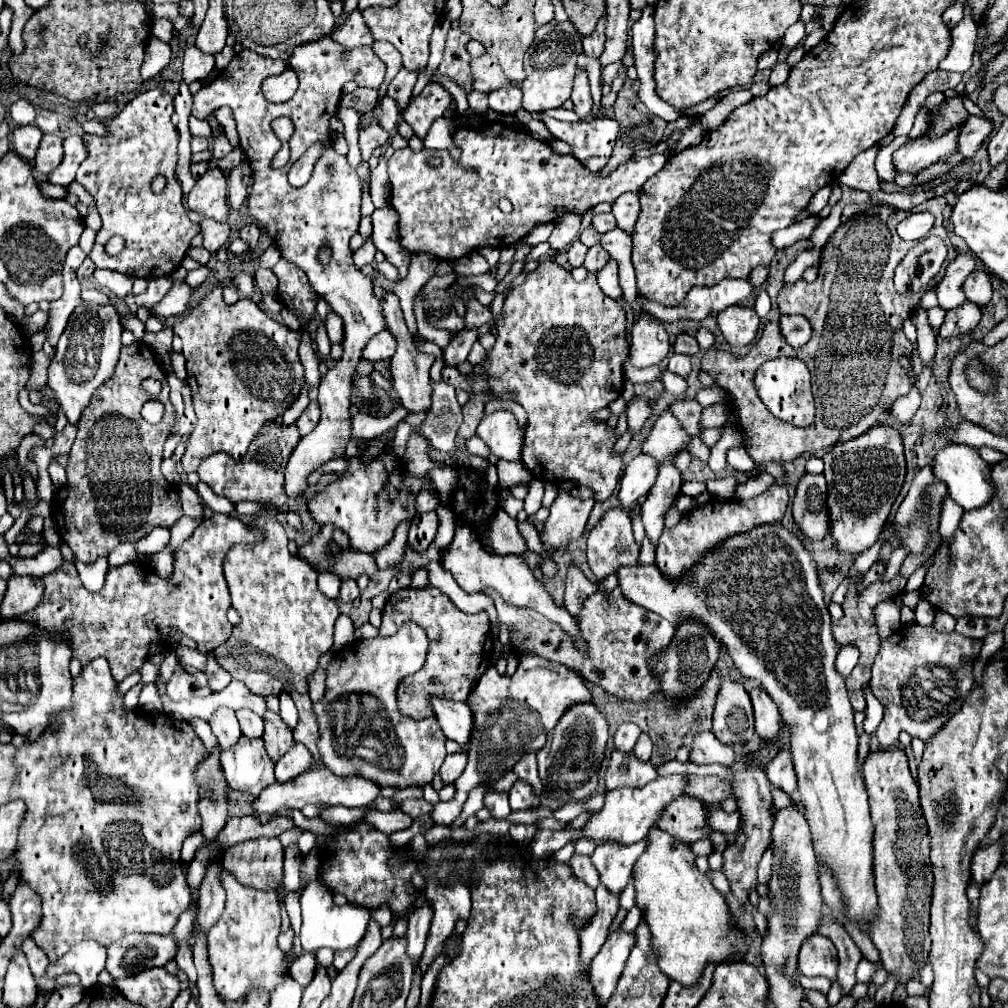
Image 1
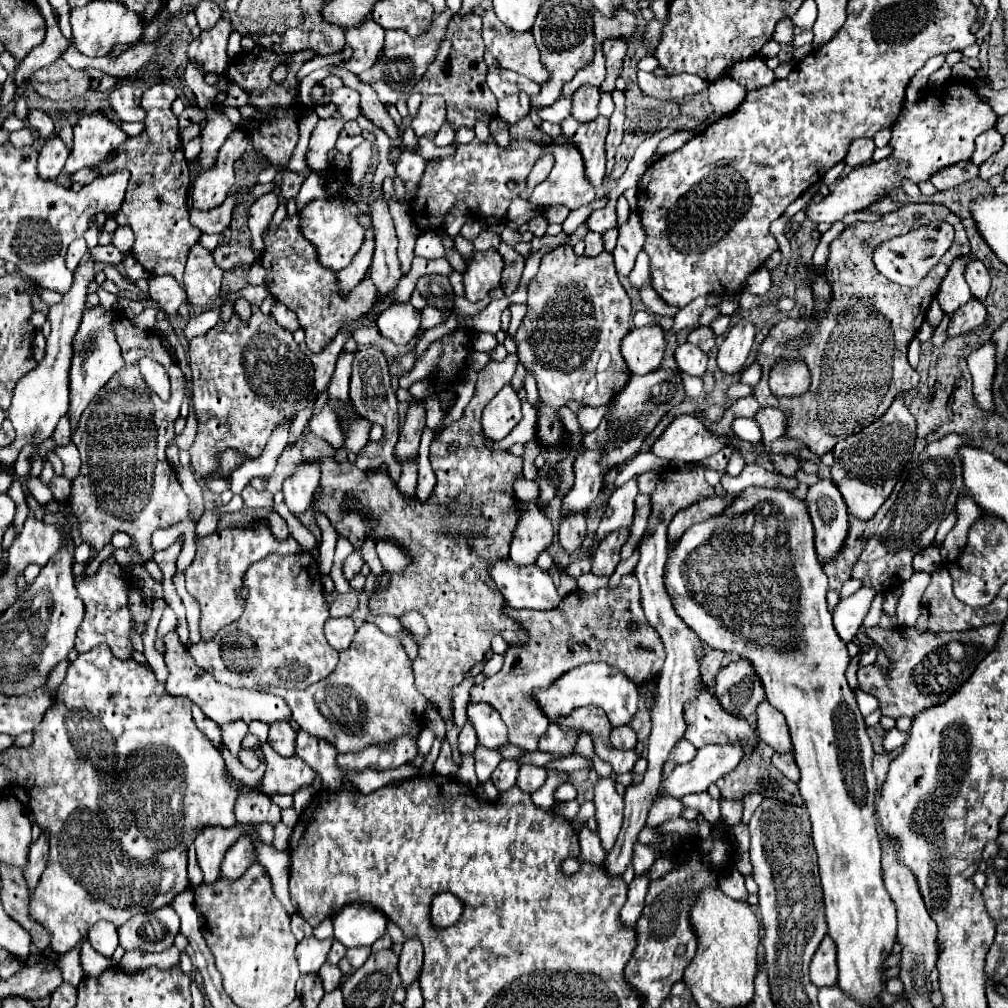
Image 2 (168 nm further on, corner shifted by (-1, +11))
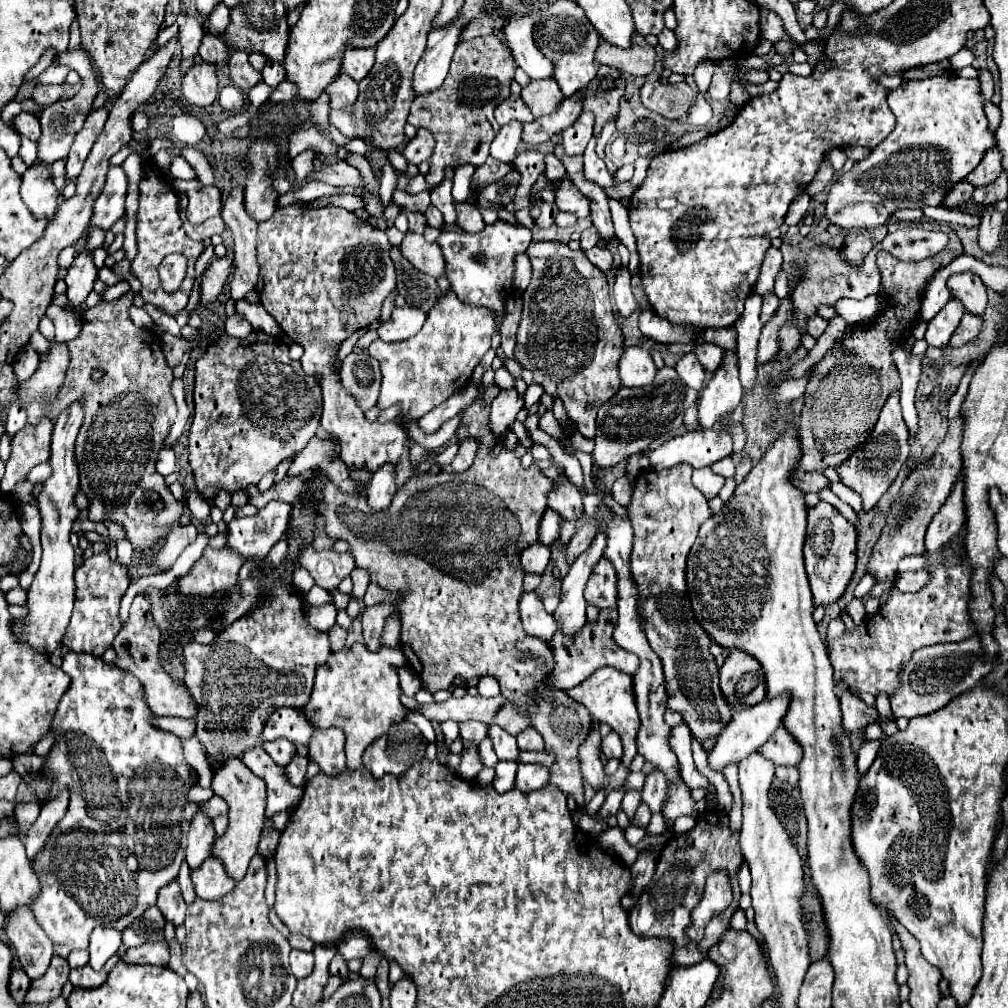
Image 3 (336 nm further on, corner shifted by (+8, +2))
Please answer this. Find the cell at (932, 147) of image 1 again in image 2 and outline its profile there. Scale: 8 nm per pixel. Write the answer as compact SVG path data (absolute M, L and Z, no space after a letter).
M948 79L942 85L928 87L918 101L904 101L902 113L894 123L890 147L892 155L878 161L852 169L844 179L836 183L836 187L826 195L820 203L808 209L808 219L814 223L836 223L846 215L866 211L876 201L890 197L892 193L902 189L902 181L910 179L920 185L928 181L934 173L956 165L960 161L968 161L976 149L976 137L996 125L998 115L992 107L976 95L972 83L962 79Z

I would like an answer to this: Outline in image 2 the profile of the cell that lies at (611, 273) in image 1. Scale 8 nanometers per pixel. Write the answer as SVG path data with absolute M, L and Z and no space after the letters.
M632 213L630 221L626 225L620 225L618 229L620 229L620 237L618 237L618 245L614 249L616 271L622 273L624 277L628 277L646 237L644 237L644 229L640 225L640 217L636 213Z

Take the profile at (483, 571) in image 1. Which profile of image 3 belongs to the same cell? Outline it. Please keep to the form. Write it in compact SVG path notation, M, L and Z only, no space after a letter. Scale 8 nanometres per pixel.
M523 592L519 598L519 612L527 634L549 640L555 632L553 616L543 608L541 598L535 592Z

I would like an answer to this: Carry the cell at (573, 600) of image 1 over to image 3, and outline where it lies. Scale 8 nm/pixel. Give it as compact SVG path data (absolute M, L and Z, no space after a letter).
M555 470L553 478L559 482L559 488L549 492L549 498L547 498L549 508L553 508L555 512L559 512L559 516L563 520L577 520L577 518L581 518L581 514L583 514L581 492L569 480L563 480L557 474L557 470Z

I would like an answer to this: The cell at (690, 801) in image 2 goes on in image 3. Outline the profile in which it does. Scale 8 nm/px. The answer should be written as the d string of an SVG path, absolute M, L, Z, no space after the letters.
M653 772L647 776L643 786L643 802L651 808L651 812L661 812L667 802L667 778L663 774Z

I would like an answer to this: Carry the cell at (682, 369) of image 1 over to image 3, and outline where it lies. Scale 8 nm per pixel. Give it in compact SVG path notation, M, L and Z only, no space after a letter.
M683 354L675 364L675 372L679 374L679 378L683 378L683 382L687 382L687 386L691 386L695 390L703 388L705 370L699 364L695 354Z

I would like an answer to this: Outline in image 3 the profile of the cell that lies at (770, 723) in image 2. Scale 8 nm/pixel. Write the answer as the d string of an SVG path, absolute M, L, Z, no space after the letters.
M783 728L775 730L775 734L759 748L759 752L775 766L797 766L803 754L801 746Z

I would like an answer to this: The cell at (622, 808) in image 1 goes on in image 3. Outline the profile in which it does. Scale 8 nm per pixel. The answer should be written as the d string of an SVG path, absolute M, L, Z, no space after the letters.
M779 694L777 698L771 698L771 700L765 698L763 702L759 702L757 706L751 706L751 708L743 708L743 710L735 708L731 722L725 726L725 730L717 738L717 744L707 754L709 768L713 772L721 774L725 770L725 766L737 764L743 758L747 758L747 754L757 752L769 740L769 736L781 726L781 720L783 720L783 714L787 712L787 706L789 706L787 694Z

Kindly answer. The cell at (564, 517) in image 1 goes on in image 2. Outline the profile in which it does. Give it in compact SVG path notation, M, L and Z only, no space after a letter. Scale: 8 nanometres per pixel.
M658 369L642 377L632 375L628 385L614 397L612 409L604 415L600 427L592 433L586 433L582 439L582 451L574 461L574 475L576 475L574 487L564 497L562 517L576 511L586 513L594 503L594 499L598 497L604 485L604 477L610 473L610 469L634 457L634 453L638 453L640 445L654 431L660 419L668 411L672 411L674 405L680 405L684 399L686 399L686 391L680 379L680 371L676 369Z

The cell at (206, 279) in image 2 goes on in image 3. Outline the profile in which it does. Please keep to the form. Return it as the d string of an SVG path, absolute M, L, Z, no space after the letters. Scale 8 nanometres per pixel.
M215 258L211 262L211 266L207 266L207 270L201 274L201 282L199 282L201 296L199 296L197 308L207 308L217 300L217 296L221 294L231 272L233 272L231 258Z

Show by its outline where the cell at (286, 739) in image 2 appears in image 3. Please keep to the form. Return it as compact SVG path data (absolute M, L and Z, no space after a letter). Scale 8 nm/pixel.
M285 738L273 740L273 742L265 742L263 748L265 748L265 752L275 760L275 764L279 764L279 766L287 766L289 760L291 760L291 756L295 754L293 742L289 742L289 740L285 740Z

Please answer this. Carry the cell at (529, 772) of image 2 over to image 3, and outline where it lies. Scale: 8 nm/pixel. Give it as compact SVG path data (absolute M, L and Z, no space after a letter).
M527 764L527 766L519 766L517 770L517 778L515 778L515 788L523 790L523 792L531 792L531 790L539 790L547 784L549 780L549 770L545 766L535 766L535 764Z

